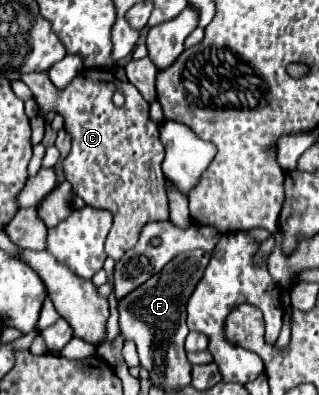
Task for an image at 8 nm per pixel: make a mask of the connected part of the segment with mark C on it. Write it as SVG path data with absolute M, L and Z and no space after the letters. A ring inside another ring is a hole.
M87 68L65 88L57 88L47 70L23 74L21 80L33 92L43 114L55 112L63 116L65 130L71 134L71 152L63 160L65 178L85 204L113 212L113 228L107 236L105 252L119 262L121 256L137 244L143 224L169 218L161 172L165 150L159 142L159 126L149 120L147 100L143 100L133 84L117 80L111 68ZM113 92L125 96L121 108L113 106Z

